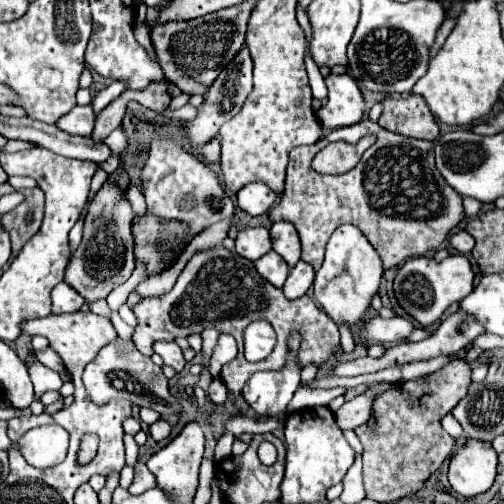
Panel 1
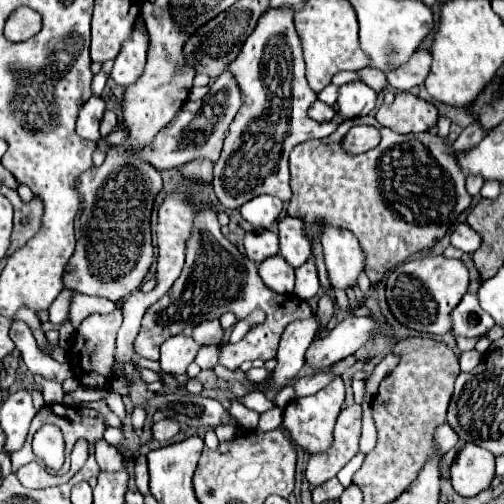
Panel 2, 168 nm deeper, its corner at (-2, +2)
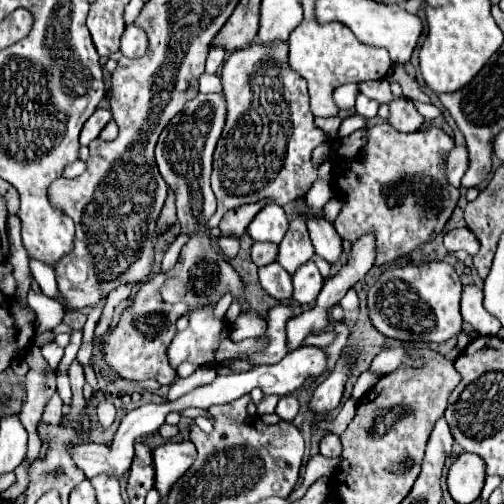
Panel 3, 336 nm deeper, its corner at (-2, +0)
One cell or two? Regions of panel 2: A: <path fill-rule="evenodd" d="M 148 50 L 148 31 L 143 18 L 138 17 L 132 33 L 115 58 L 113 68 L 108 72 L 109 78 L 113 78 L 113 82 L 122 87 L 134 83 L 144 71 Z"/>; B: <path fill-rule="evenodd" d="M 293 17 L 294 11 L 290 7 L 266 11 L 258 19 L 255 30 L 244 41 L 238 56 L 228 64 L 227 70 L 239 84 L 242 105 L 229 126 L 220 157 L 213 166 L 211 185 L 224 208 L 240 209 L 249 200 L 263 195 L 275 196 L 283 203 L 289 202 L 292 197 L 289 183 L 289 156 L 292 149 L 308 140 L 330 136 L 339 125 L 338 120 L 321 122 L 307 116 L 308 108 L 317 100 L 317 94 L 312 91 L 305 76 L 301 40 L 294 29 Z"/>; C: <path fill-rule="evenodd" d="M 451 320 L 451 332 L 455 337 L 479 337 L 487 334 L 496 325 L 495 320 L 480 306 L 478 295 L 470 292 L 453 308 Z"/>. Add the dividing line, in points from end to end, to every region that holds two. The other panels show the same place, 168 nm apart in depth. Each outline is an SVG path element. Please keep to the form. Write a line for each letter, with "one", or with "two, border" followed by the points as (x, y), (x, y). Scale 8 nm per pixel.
A: one
B: one
C: one

